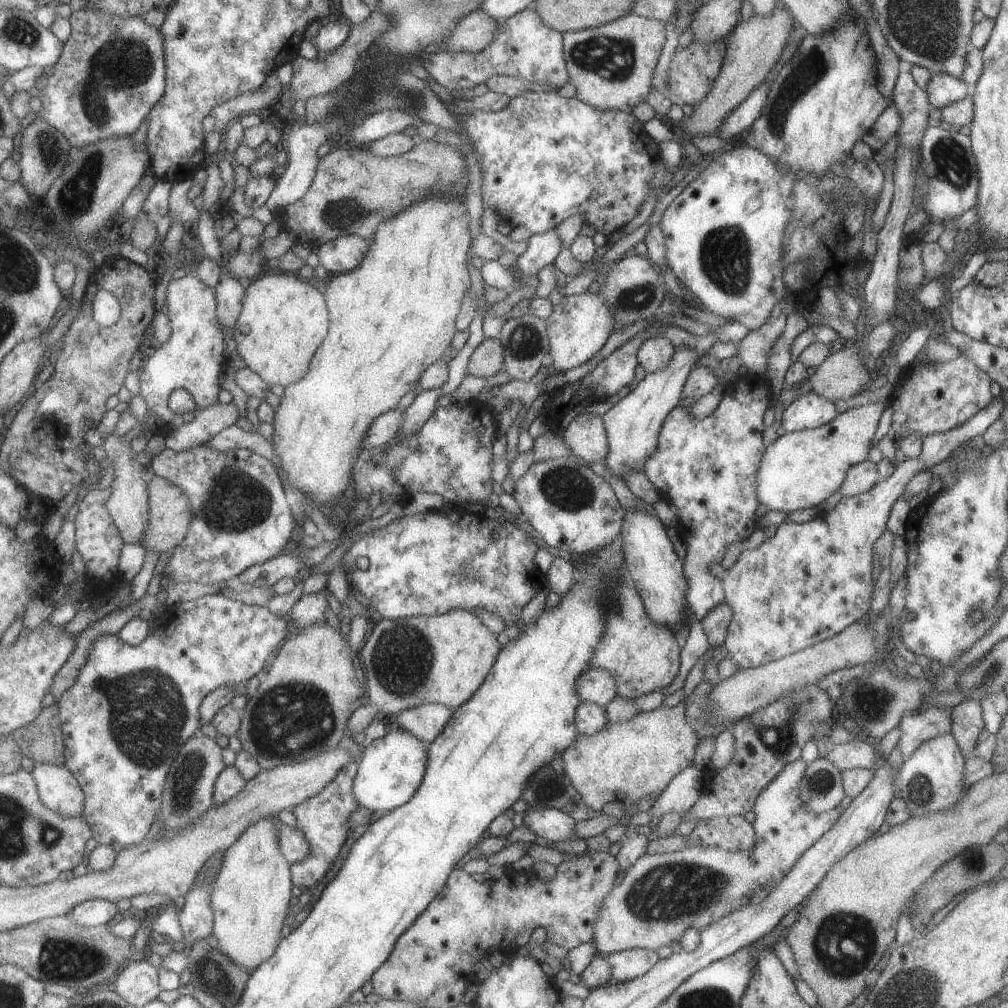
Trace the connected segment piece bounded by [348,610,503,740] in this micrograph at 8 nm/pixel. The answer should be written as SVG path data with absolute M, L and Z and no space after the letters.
M474 610L444 616L383 619L361 652L369 691L366 705L351 718L349 735L360 740L379 717L392 719L408 709L442 703L460 709L485 685L502 654L502 642Z

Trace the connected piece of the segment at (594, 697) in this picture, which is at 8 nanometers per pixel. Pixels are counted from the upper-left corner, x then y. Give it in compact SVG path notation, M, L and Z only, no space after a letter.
M594 667L586 672L586 674L582 674L582 678L579 679L579 695L583 703L590 701L605 706L618 696L618 682L610 671Z

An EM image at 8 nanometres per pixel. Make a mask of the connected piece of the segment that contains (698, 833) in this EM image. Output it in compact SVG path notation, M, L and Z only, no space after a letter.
M743 815L719 816L704 819L697 824L696 828L694 828L688 836L684 837L688 840L687 846L716 845L727 851L749 849L751 846L754 846L756 842L753 824L748 822Z

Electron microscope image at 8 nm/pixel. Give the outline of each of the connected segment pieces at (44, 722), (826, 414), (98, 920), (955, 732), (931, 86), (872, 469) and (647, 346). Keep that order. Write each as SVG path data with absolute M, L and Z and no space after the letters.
M59 703L45 708L33 723L18 729L13 735L25 756L35 764L67 764L67 744Z
M814 391L801 395L784 411L782 426L786 432L815 429L832 422L839 415L833 402Z
M94 899L78 905L68 915L82 926L96 927L108 925L120 912L120 906L108 899Z
M964 700L951 708L951 733L965 760L975 754L977 738L984 729L980 701Z
M933 75L925 88L932 108L943 109L945 106L968 97L967 82L952 75Z
M866 459L848 470L842 486L838 491L840 491L844 497L859 495L872 489L880 478L877 463Z
M663 336L652 337L642 343L637 358L647 373L655 373L668 366L675 350L670 339Z

